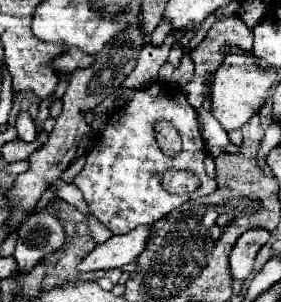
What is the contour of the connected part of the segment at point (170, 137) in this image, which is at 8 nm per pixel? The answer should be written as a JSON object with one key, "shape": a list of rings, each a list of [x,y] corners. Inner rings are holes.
{"shape":[[[158,121],[155,125],[156,129],[156,140],[162,153],[166,155],[176,155],[180,153],[182,149],[182,141],[180,141],[180,135],[176,133],[174,125],[168,123],[168,121]]]}

